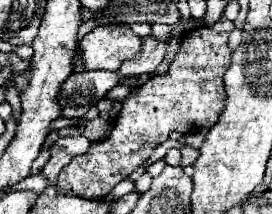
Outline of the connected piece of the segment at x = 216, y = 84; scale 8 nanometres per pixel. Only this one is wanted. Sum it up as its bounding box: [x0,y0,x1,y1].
[56,16,234,198]

